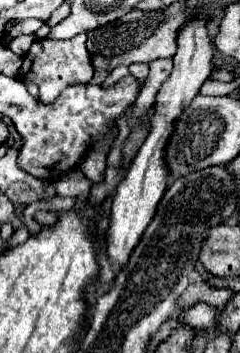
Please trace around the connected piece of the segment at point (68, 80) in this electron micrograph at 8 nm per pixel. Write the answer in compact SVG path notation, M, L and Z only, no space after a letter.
M77 34L71 40L35 40L25 54L17 80L21 80L23 84L35 84L39 88L39 98L43 104L55 102L55 98L63 90L67 90L67 86L87 84L93 78L93 66L89 62L85 38L85 34Z

